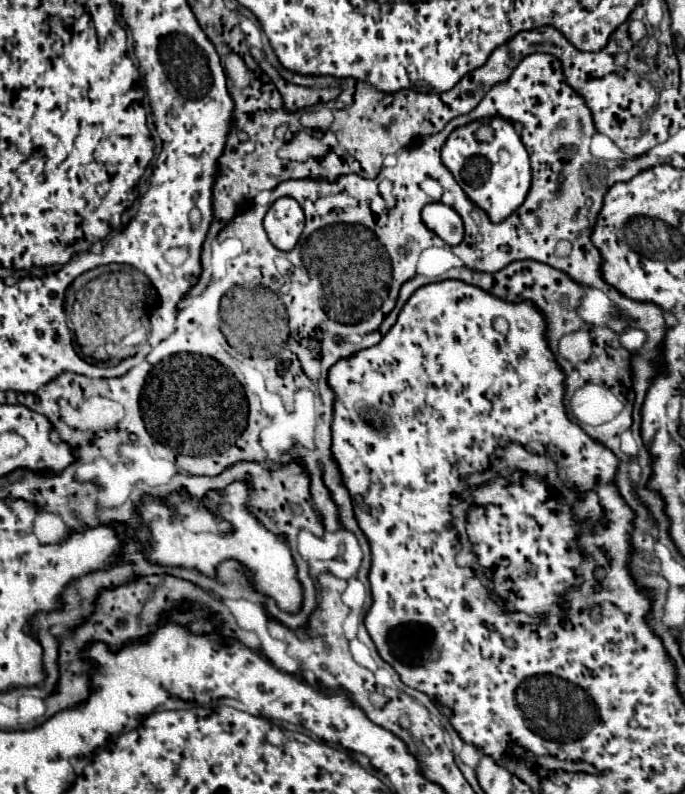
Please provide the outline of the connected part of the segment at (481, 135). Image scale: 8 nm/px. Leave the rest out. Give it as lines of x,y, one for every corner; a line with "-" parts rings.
503,118
475,120
451,132
441,148
441,162
453,174
467,198
487,212
491,222
503,222
525,200
531,186
529,154
513,124

